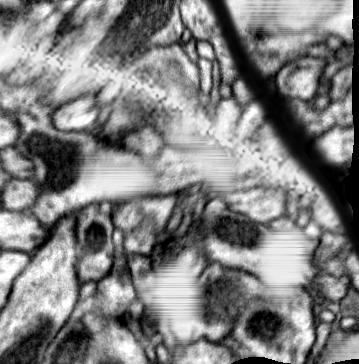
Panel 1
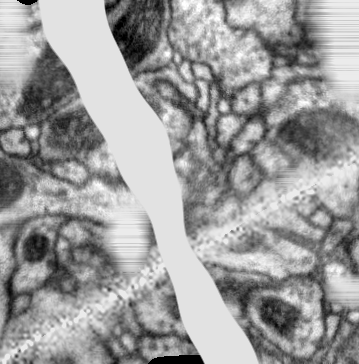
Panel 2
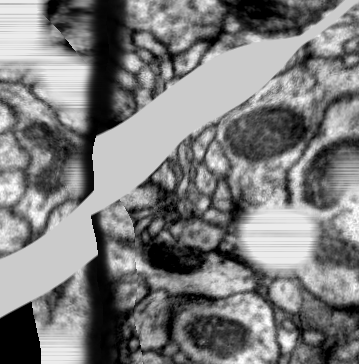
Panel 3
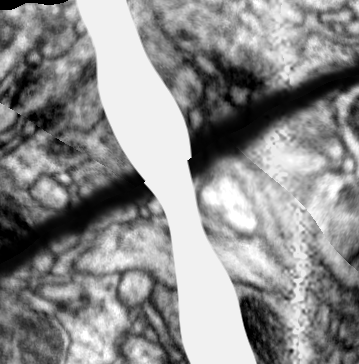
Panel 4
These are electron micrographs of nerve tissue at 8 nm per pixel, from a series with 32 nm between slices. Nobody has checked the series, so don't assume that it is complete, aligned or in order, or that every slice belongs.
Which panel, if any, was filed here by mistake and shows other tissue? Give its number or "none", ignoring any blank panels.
none

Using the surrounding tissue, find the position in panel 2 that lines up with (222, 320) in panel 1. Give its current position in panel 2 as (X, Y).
(237, 305)

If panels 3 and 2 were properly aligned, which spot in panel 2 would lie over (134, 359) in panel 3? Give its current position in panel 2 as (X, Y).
(142, 312)

